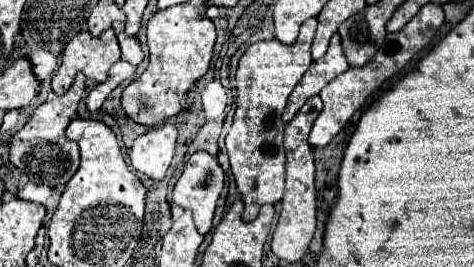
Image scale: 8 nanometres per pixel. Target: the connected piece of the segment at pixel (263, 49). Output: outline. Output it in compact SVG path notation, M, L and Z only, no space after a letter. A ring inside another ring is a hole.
M314 17L308 19L300 27L300 35L292 45L284 45L278 39L252 43L240 59L236 71L236 115L226 135L226 153L230 157L230 169L238 191L242 193L244 221L254 221L262 205L278 203L284 195L286 153L282 147L284 121L280 115L292 89L312 63L310 45L316 33L316 25L318 21Z

